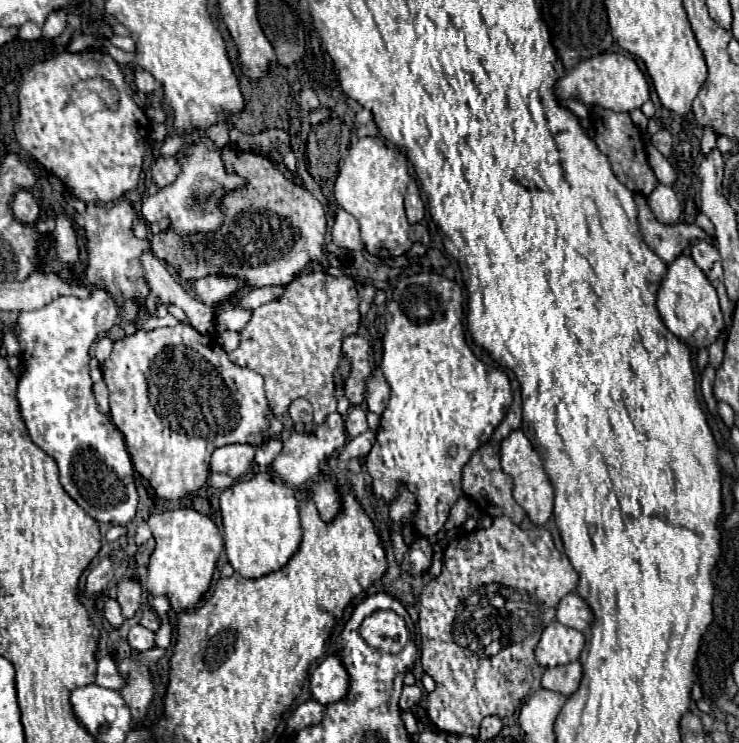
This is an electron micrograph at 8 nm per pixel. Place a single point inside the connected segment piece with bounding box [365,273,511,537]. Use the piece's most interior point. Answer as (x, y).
(443, 400)

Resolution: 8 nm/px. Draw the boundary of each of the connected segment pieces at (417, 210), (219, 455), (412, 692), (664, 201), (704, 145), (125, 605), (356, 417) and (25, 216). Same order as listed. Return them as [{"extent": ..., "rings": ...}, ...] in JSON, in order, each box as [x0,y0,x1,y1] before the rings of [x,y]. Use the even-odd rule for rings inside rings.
[{"extent":[405,181,425,225],"rings":[[[411,181],[409,189],[407,189],[407,195],[405,195],[405,211],[407,211],[407,221],[411,225],[419,223],[425,216],[425,205],[421,201],[419,187],[417,187],[415,181]]]},{"extent":[211,445,255,479],"rings":[[[225,445],[213,451],[211,471],[229,475],[231,479],[241,479],[253,465],[255,449],[251,445]]]},{"extent":[399,685,422,711],"rings":[[[417,685],[407,686],[402,689],[399,699],[400,709],[406,711],[417,705],[422,699],[422,690]]]},{"extent":[649,183,681,223],"rings":[[[659,183],[651,193],[649,193],[649,205],[651,205],[651,211],[655,213],[655,217],[661,221],[661,223],[675,223],[681,215],[681,207],[679,207],[679,201],[673,193],[671,187]]]},{"extent":[700,127,717,156],"rings":[[[706,127],[703,129],[703,137],[700,144],[700,150],[705,156],[716,147],[717,136],[714,134],[713,129]]]},{"extent":[117,579,141,619],"rings":[[[135,579],[121,581],[117,587],[117,601],[125,619],[133,619],[141,605],[141,585]]]},{"extent":[345,407,367,437],"rings":[[[351,407],[345,417],[345,431],[349,437],[357,437],[359,433],[367,431],[367,419],[363,407]]]},{"extent":[11,191,41,223],"rings":[[[17,191],[11,209],[21,223],[35,223],[41,215],[41,201],[33,191]]]}]

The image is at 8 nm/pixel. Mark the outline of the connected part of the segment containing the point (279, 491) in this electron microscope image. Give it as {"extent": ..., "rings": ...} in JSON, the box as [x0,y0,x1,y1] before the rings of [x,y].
{"extent":[221,473,303,579],"rings":[[[259,473],[225,489],[221,493],[221,517],[227,559],[245,579],[259,579],[285,567],[303,539],[295,491],[269,473]]]}

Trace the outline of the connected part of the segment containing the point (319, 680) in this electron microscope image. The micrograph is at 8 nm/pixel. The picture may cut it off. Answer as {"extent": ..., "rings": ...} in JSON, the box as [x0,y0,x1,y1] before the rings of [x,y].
{"extent":[311,657,349,705],"rings":[[[327,657],[311,675],[313,699],[327,705],[341,701],[349,693],[349,673],[341,657]]]}

